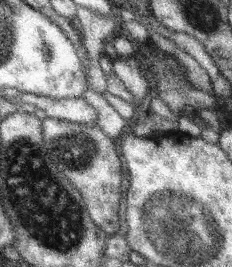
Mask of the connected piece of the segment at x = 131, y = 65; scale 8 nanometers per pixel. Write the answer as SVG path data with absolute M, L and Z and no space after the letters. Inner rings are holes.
M118 56L111 61L111 65L111 71L124 84L126 90L131 93L134 98L133 102L139 103L142 99L147 98L151 85L147 83L148 78L143 77L143 71L141 71L141 67L139 67L134 56Z

